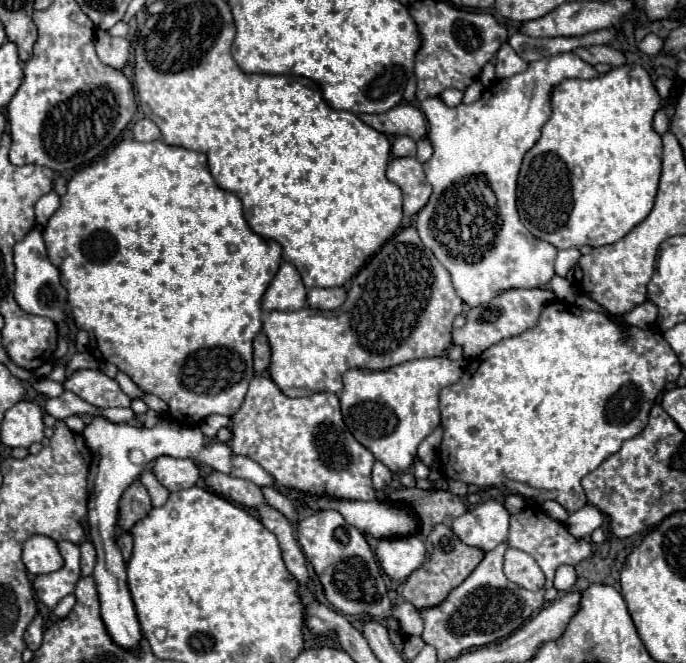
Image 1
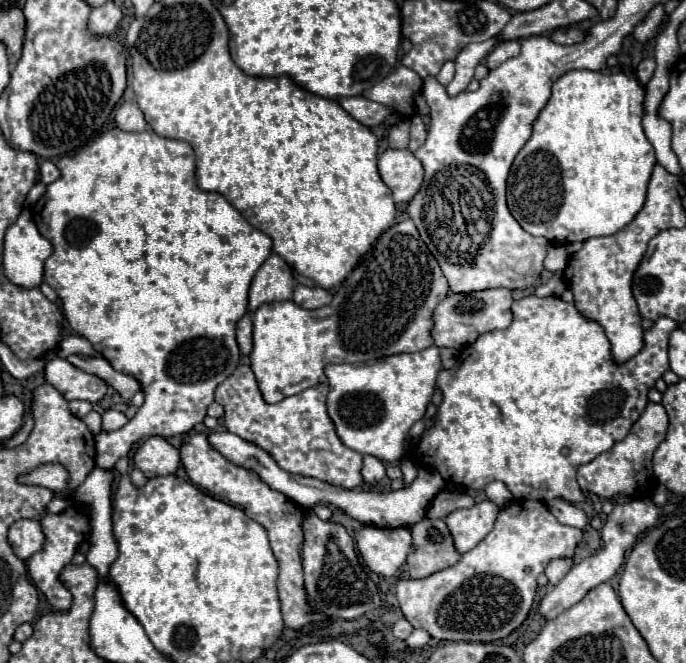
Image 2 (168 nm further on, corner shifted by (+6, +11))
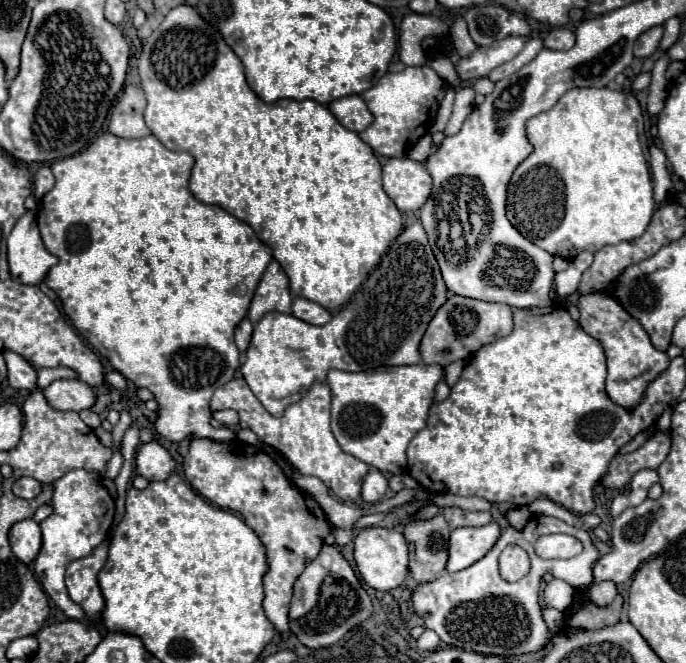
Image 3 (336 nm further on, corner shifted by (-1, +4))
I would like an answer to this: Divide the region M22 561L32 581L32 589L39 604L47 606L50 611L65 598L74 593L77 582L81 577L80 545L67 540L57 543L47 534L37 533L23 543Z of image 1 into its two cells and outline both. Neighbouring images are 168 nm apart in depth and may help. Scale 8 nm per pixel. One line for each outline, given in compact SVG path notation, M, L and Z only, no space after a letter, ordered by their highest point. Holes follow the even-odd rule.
M40 533L23 543L22 561L31 577L56 572L64 564L57 541Z
M61 540L58 548L64 561L62 568L31 578L34 595L41 606L47 606L47 611L55 608L65 596L74 593L81 577L80 545Z

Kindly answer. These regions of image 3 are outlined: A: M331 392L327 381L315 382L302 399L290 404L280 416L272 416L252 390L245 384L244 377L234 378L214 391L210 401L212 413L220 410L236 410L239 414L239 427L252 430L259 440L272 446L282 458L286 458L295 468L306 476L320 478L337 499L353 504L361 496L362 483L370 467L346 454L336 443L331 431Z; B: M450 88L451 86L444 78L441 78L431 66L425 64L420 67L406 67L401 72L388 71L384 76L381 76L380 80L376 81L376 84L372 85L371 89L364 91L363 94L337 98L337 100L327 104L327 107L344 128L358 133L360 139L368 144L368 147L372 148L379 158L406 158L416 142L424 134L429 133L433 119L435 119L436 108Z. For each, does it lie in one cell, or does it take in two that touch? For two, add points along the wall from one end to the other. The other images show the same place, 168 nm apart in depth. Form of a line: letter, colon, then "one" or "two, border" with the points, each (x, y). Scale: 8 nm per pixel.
A: one
B: two, border (361, 94), (361, 98), (372, 118), (371, 122), (358, 133)

